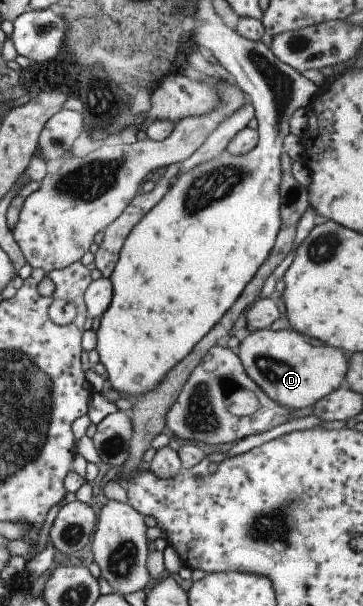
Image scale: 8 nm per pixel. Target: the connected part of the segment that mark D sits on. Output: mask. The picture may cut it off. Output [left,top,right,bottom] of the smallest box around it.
[235,329,347,408]

